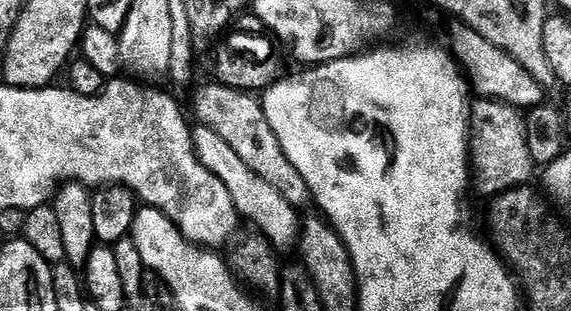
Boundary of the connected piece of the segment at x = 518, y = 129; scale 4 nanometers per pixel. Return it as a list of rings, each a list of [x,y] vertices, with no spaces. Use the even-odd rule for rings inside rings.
[[[498,98],[475,99],[470,109],[470,135],[472,176],[476,181],[476,188],[478,184],[479,190],[487,198],[531,183],[536,165],[532,150],[528,150],[526,117],[517,107],[503,103]]]

